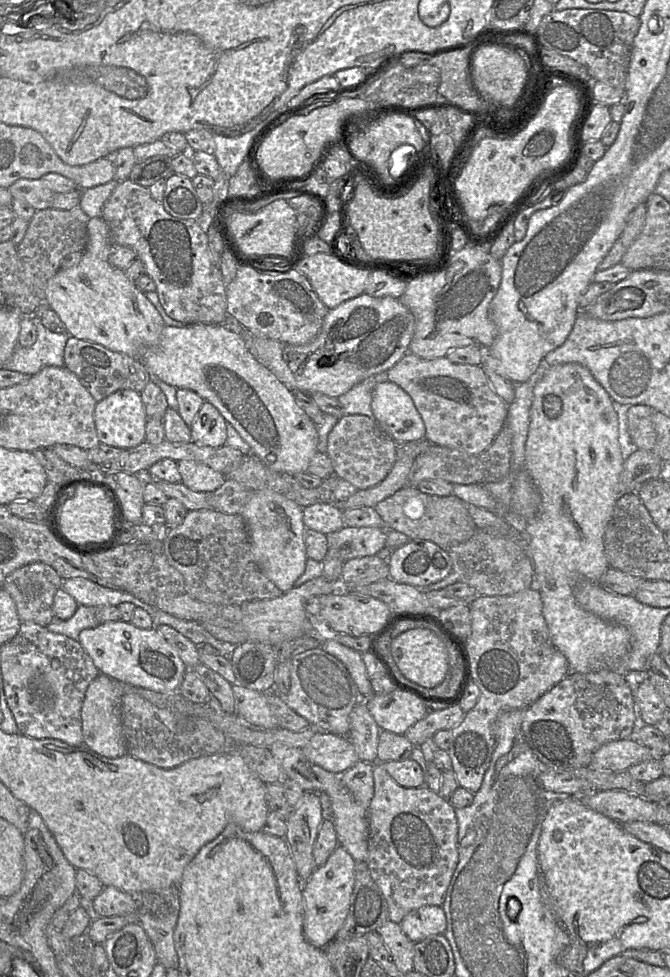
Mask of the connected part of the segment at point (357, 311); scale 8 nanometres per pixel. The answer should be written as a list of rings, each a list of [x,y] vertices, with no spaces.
[[[363,293],[329,309],[319,333],[305,345],[292,345],[265,336],[256,336],[247,330],[244,332],[244,340],[252,355],[291,390],[318,392],[338,398],[356,384],[386,372],[400,361],[409,352],[414,328],[413,314],[399,299],[391,296],[374,297]]]

